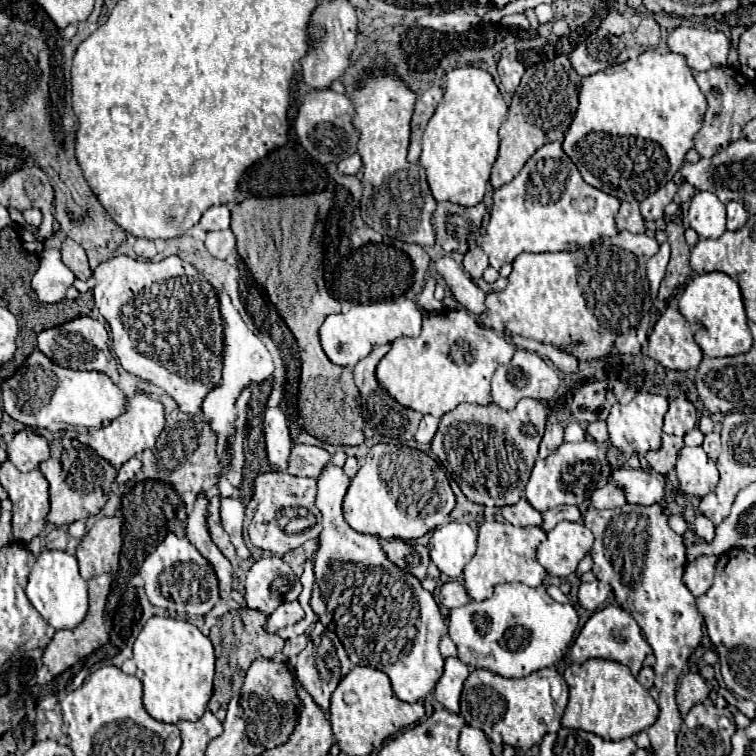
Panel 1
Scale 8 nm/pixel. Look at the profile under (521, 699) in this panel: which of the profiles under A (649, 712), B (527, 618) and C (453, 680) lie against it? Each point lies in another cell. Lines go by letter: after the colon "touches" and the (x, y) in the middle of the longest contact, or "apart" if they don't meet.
A: touches (567, 696)
B: touches (510, 677)
C: touches (462, 691)

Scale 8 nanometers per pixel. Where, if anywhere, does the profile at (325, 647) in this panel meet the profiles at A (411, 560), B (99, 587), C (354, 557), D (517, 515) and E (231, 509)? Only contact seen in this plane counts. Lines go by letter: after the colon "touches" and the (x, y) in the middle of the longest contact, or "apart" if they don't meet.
A: apart
B: apart
C: touches (338, 638)
D: apart
E: apart

